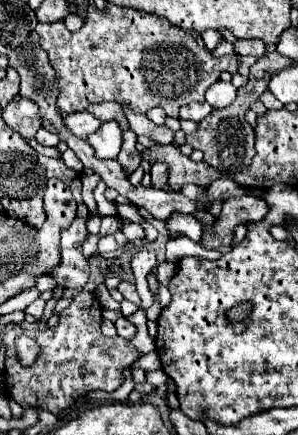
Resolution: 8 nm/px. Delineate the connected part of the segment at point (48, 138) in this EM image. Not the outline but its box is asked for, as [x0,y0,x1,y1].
[35,128,59,146]

